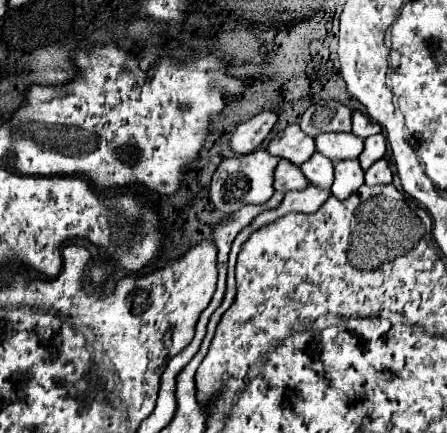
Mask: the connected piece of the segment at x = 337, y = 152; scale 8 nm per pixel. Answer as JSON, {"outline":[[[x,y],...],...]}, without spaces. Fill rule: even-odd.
{"outline":[[[320,133],[316,139],[316,151],[332,159],[334,163],[344,159],[358,159],[364,141],[352,133]]]}

